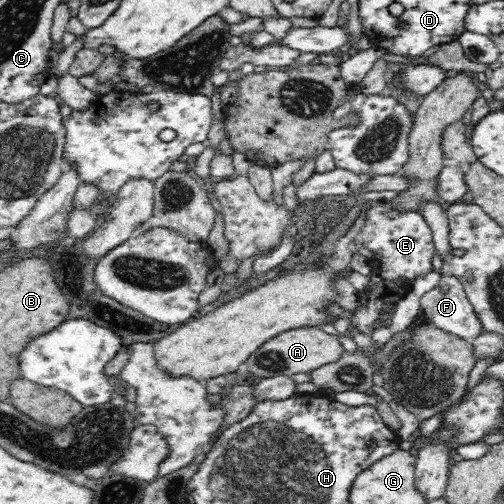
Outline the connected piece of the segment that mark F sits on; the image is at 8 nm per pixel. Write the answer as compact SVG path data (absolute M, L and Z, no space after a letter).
M442 276L438 286L420 298L421 314L436 328L469 341L482 332L482 321L474 313L461 282Z

